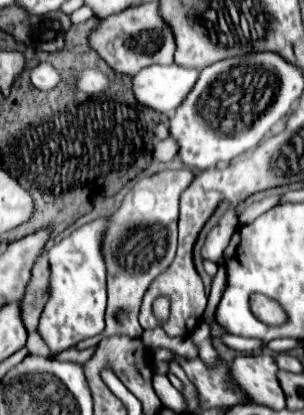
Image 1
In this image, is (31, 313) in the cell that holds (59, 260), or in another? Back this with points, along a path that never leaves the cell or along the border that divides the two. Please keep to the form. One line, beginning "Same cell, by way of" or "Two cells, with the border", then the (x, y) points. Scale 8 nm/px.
Two cells, with the border (37, 330), (42, 312), (44, 311), (44, 308), (46, 307), (46, 304), (49, 300), (51, 272), (49, 260), (46, 254)

